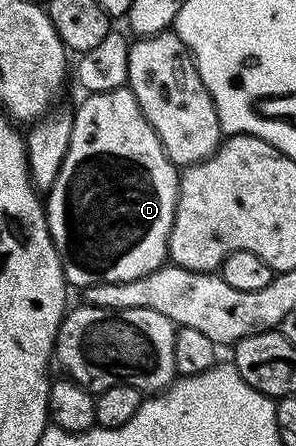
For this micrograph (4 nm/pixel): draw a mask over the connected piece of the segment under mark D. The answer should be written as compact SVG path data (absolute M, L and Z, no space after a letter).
M129 87L117 88L111 92L92 92L85 99L86 101L79 108L73 109L74 125L72 126L72 138L68 142L68 154L60 166L60 174L56 174L56 182L50 187L50 191L44 200L48 230L56 250L60 254L60 262L66 275L67 285L87 286L100 283L132 282L136 278L144 278L148 274L152 274L167 263L170 231L174 225L174 211L178 205L180 172L168 158L156 130L152 130L148 118L144 118L144 114Z

